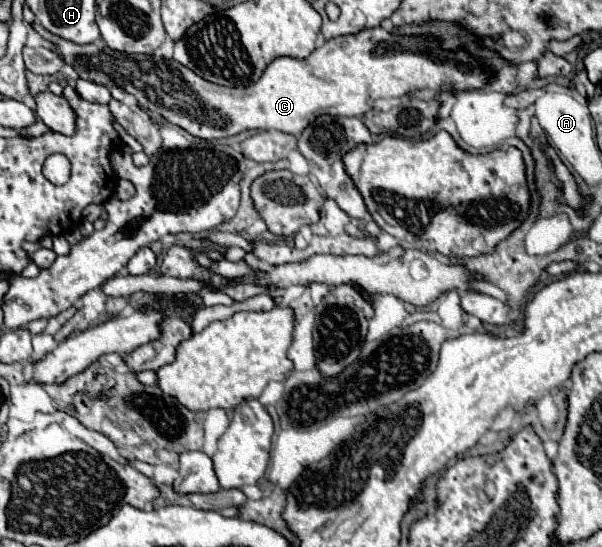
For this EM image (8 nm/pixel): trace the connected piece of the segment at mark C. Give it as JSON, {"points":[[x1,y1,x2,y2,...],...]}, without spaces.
{"points":[[34,24,34,28,52,40,58,46,58,52,64,56,64,62,78,68,80,78,92,80,96,84,104,86,122,86,126,92,134,94,140,102,140,106,156,110,162,114,170,124,176,124,190,132,196,138,214,140,214,138,226,138,236,136,244,130,280,130,286,134,298,136,312,120,316,120,322,114,330,116,364,116,378,98,400,98,406,96,412,90,434,90,442,92,442,86,450,86,450,90,478,90,490,84,490,80,496,76,494,70,488,70,484,62,476,60,470,52,464,48,458,50,444,50,440,44,440,38,422,34,422,36,400,36,386,32,384,28,368,28,358,34,350,36,338,36,332,40,326,40,320,48,316,48,308,58,296,60,296,58,276,58,262,78,246,88,226,88,212,84,200,76,196,76,190,68,178,64,176,60,162,60,146,54,124,54,114,52,110,48,98,48,94,44,74,44,62,38,52,36,48,30,44,30,40,24]]}

